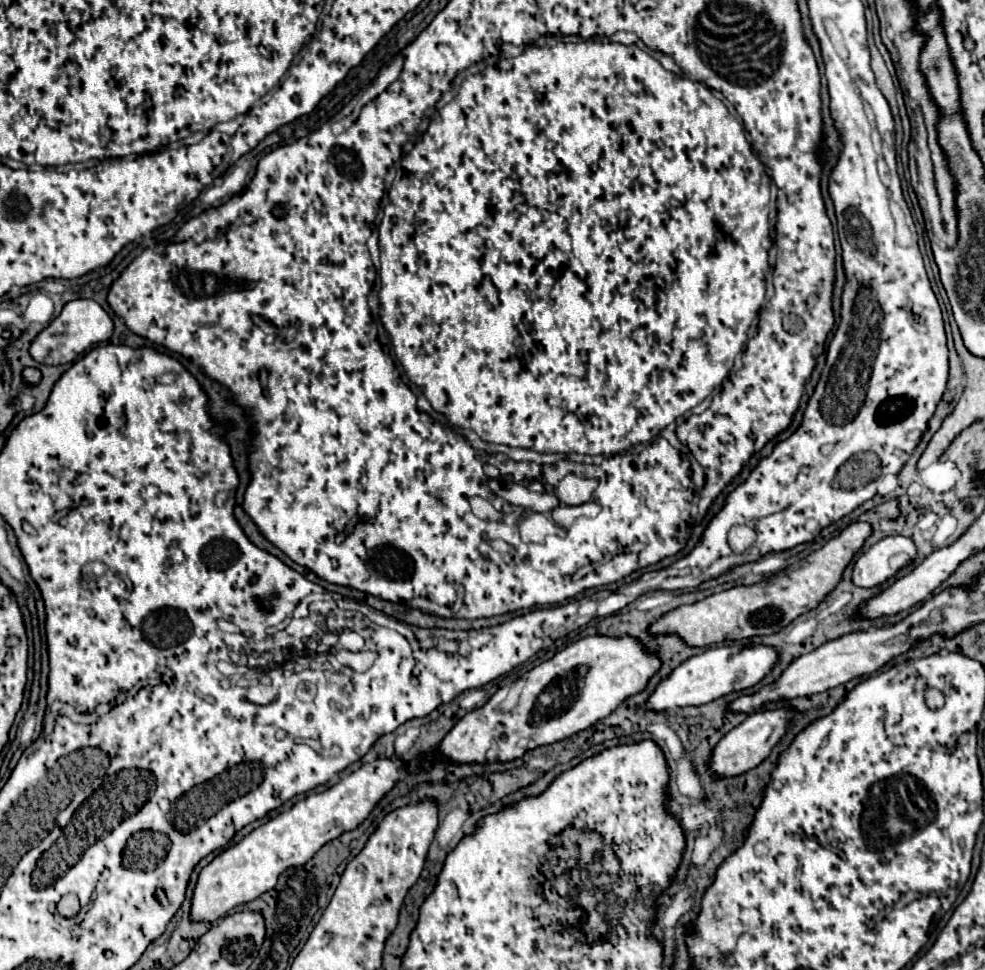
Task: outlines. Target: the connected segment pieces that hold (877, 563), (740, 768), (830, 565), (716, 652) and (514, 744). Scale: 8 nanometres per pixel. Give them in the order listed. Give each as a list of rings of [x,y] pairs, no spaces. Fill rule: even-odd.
[[[905,536],[881,538],[857,558],[853,572],[851,572],[853,584],[865,586],[865,588],[883,584],[887,578],[895,574],[895,570],[891,568],[891,558],[903,552],[907,556],[915,556],[915,544],[909,538]]]
[[[767,710],[767,712],[757,712],[749,714],[747,720],[743,720],[739,726],[735,726],[729,734],[725,734],[717,746],[713,748],[709,756],[709,770],[715,778],[729,778],[729,776],[739,776],[745,774],[747,770],[759,766],[771,752],[771,748],[783,738],[787,722],[791,720],[789,710]]]
[[[867,522],[849,524],[839,536],[831,538],[823,548],[811,552],[797,566],[789,566],[783,572],[775,574],[771,580],[763,580],[753,586],[735,586],[731,590],[707,596],[695,604],[679,606],[657,618],[647,628],[647,632],[651,636],[677,634],[687,646],[693,648],[721,644],[725,640],[735,642],[743,638],[781,632],[799,614],[805,614],[811,608],[815,608],[837,586],[845,566],[851,562],[853,554],[863,546],[869,534],[871,526]]]
[[[721,646],[709,648],[699,656],[681,662],[667,678],[663,678],[645,702],[647,712],[665,712],[677,706],[701,706],[715,698],[727,696],[755,686],[777,662],[777,650],[769,646]]]
[[[587,636],[573,642],[521,678],[521,692],[515,708],[501,708],[511,690],[511,686],[503,686],[485,706],[467,712],[445,734],[441,744],[423,756],[423,770],[433,768],[441,760],[449,760],[455,766],[473,762],[511,762],[529,750],[567,740],[609,716],[627,696],[641,692],[659,666],[661,662],[643,652],[641,644],[631,636]]]

